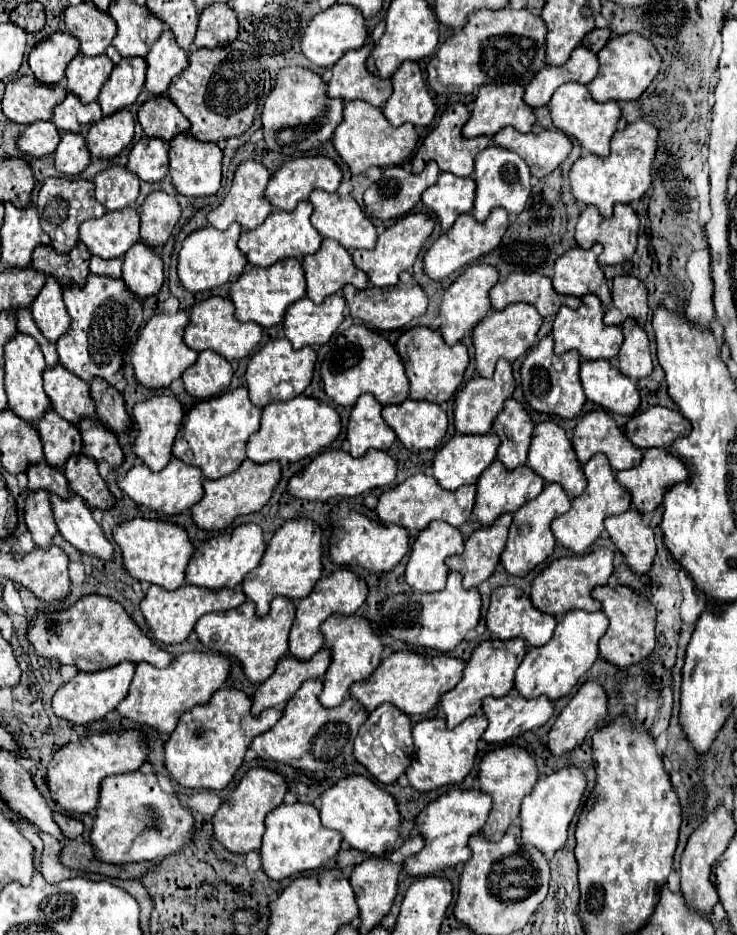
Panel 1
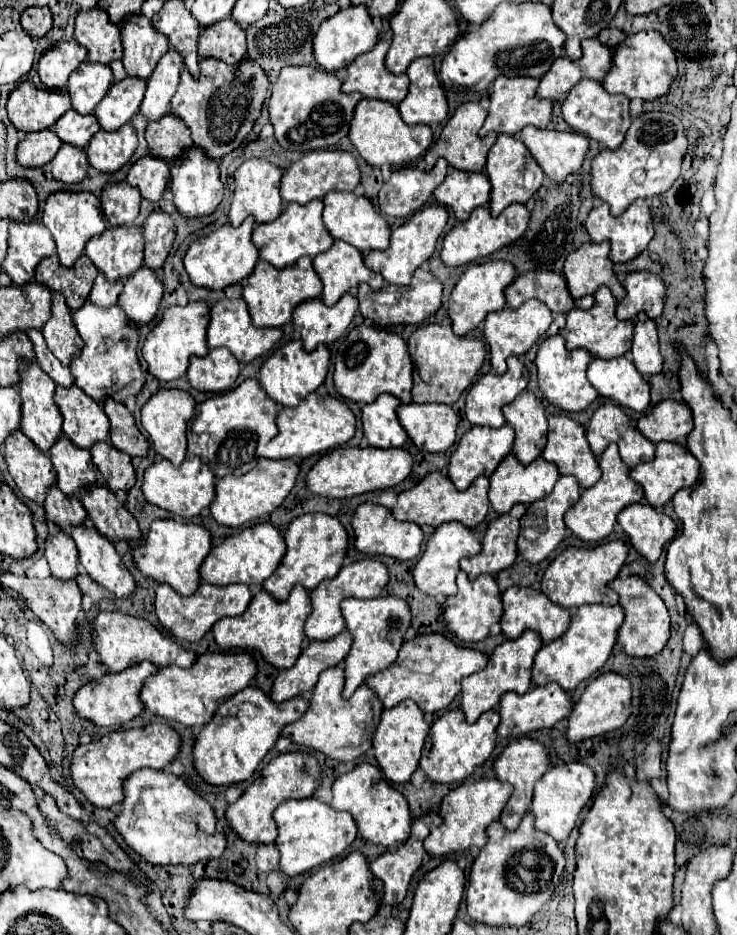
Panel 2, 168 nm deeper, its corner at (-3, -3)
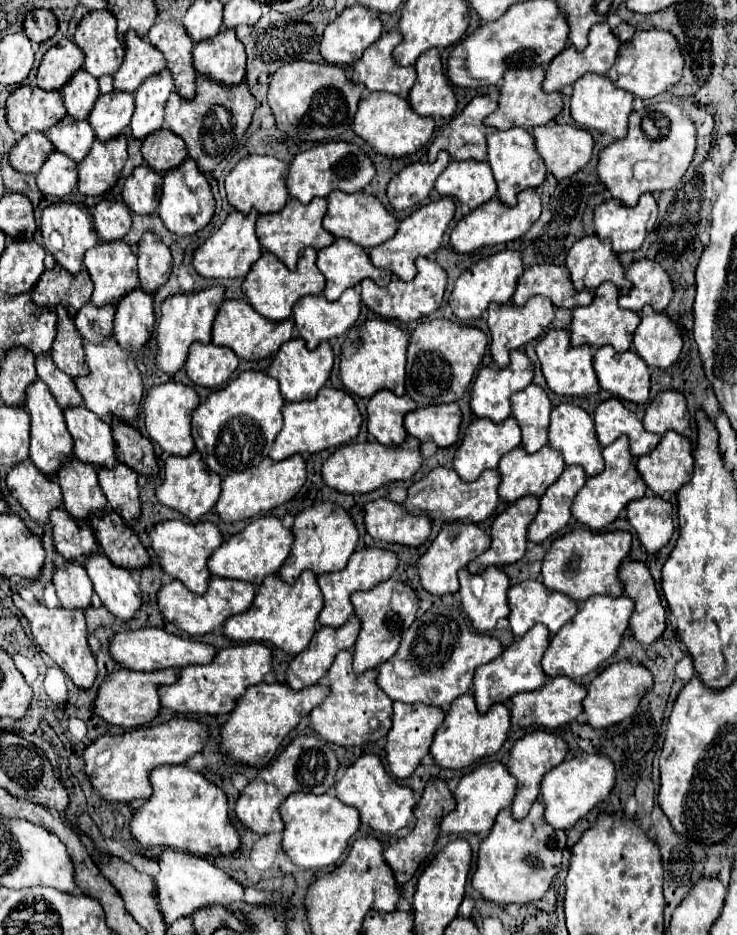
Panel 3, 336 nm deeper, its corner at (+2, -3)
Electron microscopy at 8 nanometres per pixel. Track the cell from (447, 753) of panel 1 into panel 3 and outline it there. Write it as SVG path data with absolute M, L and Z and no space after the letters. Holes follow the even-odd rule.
M466 693L452 703L450 711L446 713L444 723L434 733L434 743L430 747L430 753L434 755L434 761L440 767L462 769L462 767L472 765L480 757L494 755L504 745L504 741L508 737L508 729L510 729L510 709L508 709L508 705L496 703L494 707L490 707L490 711L486 711L486 715L478 715L474 695Z

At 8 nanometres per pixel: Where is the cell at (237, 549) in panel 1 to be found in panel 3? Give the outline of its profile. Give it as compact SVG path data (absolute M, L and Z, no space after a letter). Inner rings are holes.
M272 515L260 517L252 523L248 523L246 529L236 533L232 539L224 541L210 557L208 569L212 575L218 575L218 577L240 579L240 581L248 581L252 585L260 585L264 581L264 577L278 573L278 569L282 567L282 563L286 561L286 557L290 553L292 543L294 543L292 529L284 527L278 517L272 517Z

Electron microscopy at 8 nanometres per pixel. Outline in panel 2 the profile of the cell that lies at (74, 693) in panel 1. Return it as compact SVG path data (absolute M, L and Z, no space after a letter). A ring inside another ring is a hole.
M139 663L133 667L127 667L121 673L115 675L103 675L99 679L93 679L85 685L81 685L73 697L73 707L75 713L81 719L87 719L93 725L101 725L101 727L109 727L109 725L123 725L129 719L137 717L143 711L143 705L139 701L139 689L143 685L143 681L151 675L157 673L157 667L153 663Z

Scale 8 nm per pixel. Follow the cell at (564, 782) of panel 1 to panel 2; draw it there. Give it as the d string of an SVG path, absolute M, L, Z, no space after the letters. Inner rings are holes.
M565 763L549 769L535 785L531 813L535 815L535 829L551 835L557 843L563 843L575 827L581 809L593 797L595 771L583 763Z

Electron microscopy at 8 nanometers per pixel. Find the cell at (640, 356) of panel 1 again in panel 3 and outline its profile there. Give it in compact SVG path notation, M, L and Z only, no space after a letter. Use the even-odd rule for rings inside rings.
M644 307L640 315L642 323L634 333L634 349L648 367L668 369L682 351L680 327L666 313L654 311L654 307Z

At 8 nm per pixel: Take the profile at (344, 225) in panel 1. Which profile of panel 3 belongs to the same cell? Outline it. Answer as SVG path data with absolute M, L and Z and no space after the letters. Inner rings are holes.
M332 191L328 195L328 213L324 217L324 227L334 235L334 237L344 237L350 239L352 243L372 249L378 247L380 243L392 239L398 229L396 217L368 191L358 191L358 193L342 193L342 191Z

